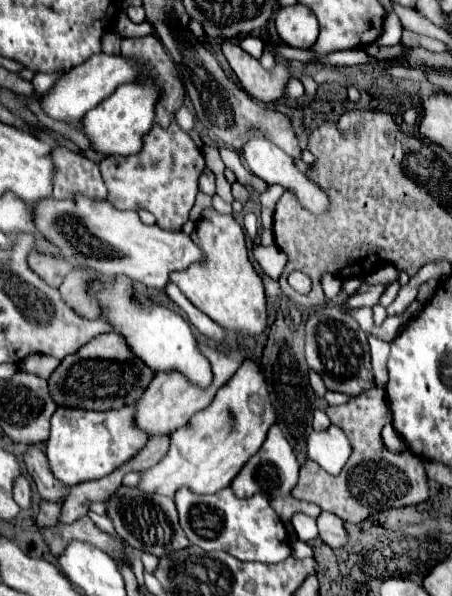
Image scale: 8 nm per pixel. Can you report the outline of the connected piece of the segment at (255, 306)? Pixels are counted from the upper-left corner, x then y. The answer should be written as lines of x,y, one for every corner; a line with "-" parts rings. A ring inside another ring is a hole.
214,208
202,212
196,222
194,232
190,234
194,244
202,248
206,258
188,266
184,272
172,272
170,280
216,324
234,332
262,332
266,328
266,296
264,284
248,260
246,240
242,226
234,220
232,214
224,216

